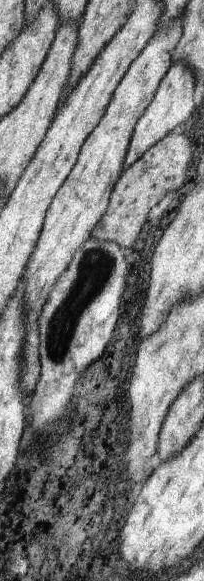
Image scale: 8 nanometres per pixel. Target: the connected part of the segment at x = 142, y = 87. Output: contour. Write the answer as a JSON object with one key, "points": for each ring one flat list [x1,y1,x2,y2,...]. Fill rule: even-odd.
{"points":[[183,17,174,20,166,28,158,29,147,47,131,65,124,79,116,89,111,104,107,107,103,120,81,149,79,160,71,176,64,182,48,210,43,232,25,272,25,292,23,305,27,310,29,334,25,337,23,351,23,380,21,389,26,399,35,392,41,378,41,359,39,354,39,319,51,295,52,288,59,277,67,271,79,249,92,238,92,232,103,219,111,203,112,192,125,170,125,159,133,133,140,118,154,101,161,81,173,66,173,53,183,36]]}

